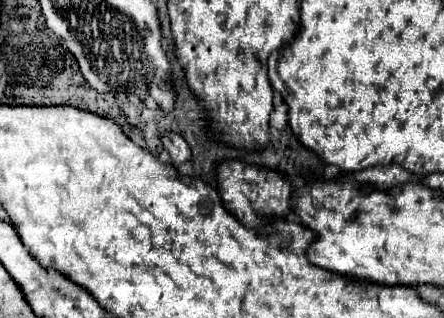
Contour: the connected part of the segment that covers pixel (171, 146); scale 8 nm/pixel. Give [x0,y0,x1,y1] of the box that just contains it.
[161,131,191,163]

